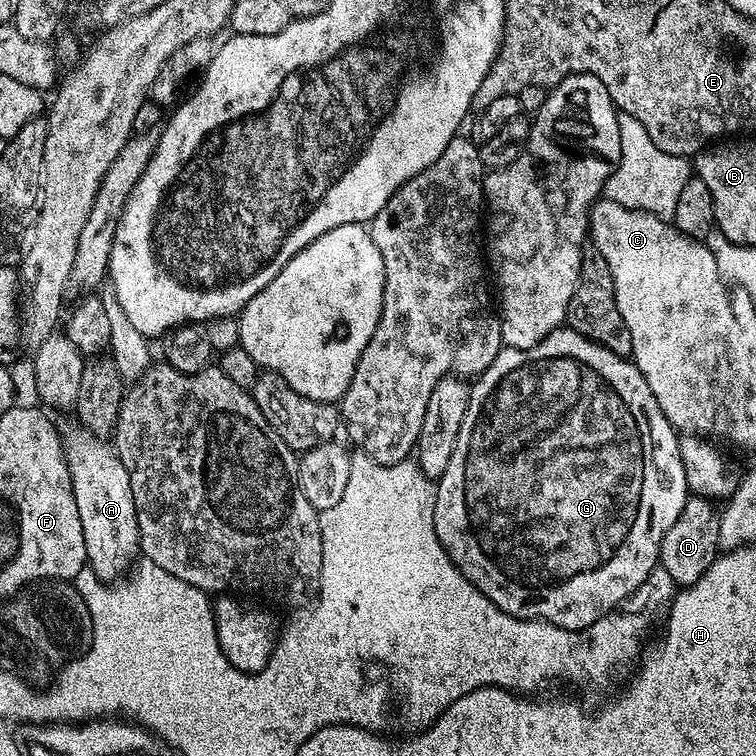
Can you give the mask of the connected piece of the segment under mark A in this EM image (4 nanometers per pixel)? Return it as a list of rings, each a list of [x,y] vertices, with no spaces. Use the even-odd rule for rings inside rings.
[[[69,418],[64,425],[59,425],[58,431],[70,470],[78,518],[82,522],[82,538],[86,538],[87,567],[102,582],[115,582],[135,565],[141,555],[130,474],[126,466],[122,466],[115,447],[85,428],[79,420]]]

